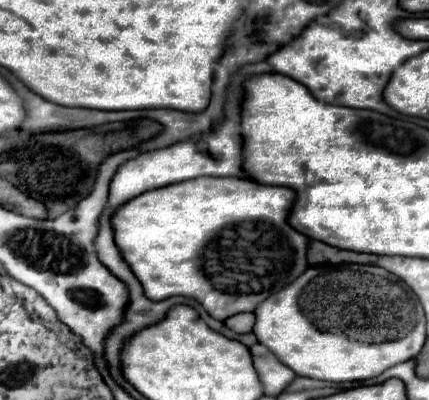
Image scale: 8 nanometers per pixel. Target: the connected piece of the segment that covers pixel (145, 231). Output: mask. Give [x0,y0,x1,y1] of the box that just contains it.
[112,177,308,321]

